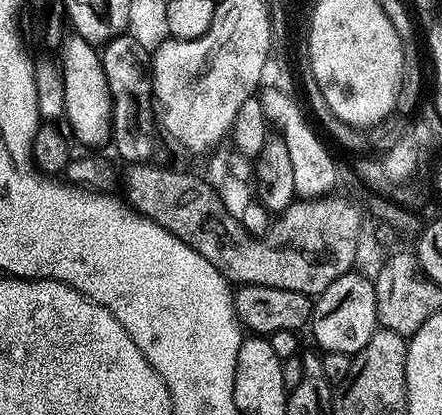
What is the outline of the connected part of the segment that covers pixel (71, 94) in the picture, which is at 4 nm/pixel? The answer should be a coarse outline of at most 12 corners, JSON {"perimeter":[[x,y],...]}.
{"perimeter":[[62,43],[65,122],[74,141],[112,141],[100,51]]}

